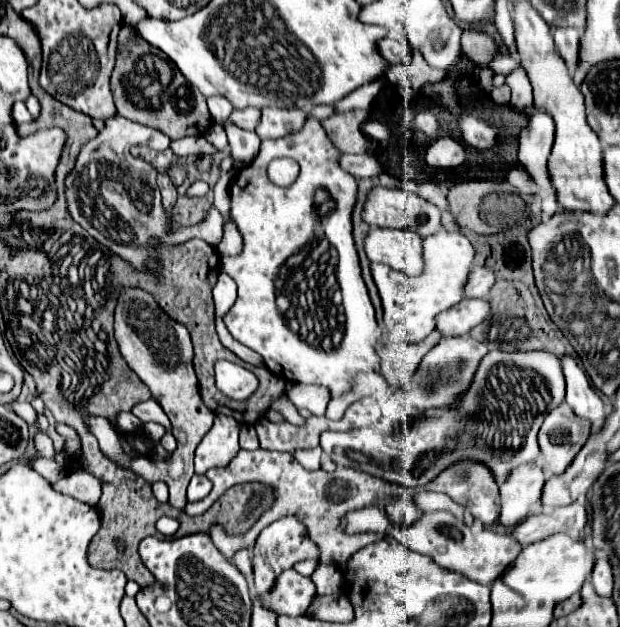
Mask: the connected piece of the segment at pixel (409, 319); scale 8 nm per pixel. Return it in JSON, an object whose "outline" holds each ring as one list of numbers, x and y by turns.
{"outline":[[442,229,430,237,424,237,422,247,424,247,422,255,424,269,418,277,406,277,404,273,398,273,388,265,378,263,370,265,384,307,384,323,394,341,416,343,424,339,434,329,434,317,440,311,454,307,462,299,462,285,472,267,474,249,470,241,458,231,450,233]]}

